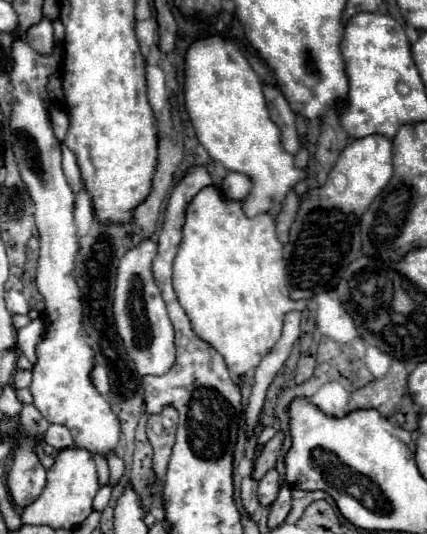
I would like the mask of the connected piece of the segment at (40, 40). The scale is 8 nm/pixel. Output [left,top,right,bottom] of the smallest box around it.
[26,18,54,54]

